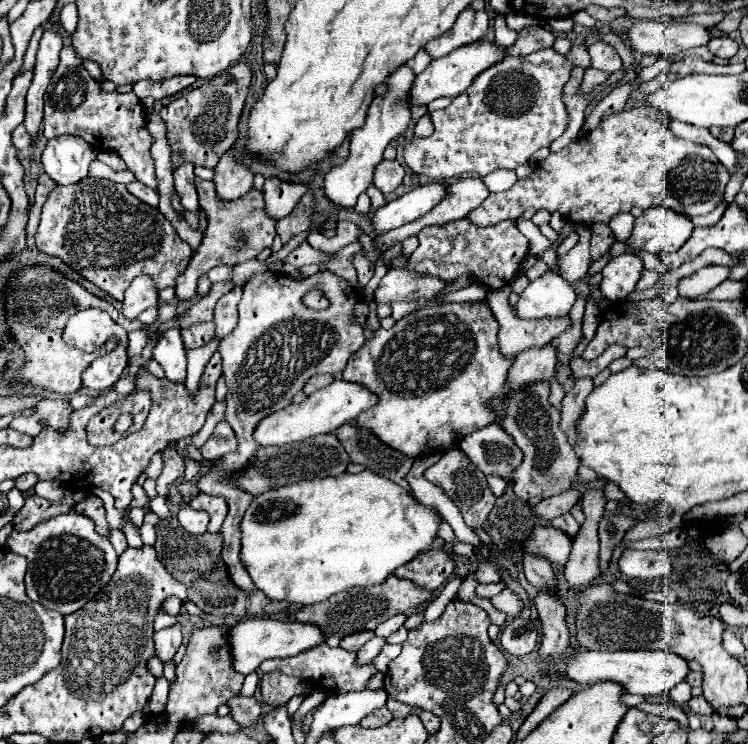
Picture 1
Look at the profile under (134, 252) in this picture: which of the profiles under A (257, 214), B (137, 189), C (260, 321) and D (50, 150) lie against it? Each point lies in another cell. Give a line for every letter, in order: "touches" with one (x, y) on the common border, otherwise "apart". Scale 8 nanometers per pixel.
A: touches (183, 269)
B: touches (138, 198)
C: apart
D: touches (72, 183)

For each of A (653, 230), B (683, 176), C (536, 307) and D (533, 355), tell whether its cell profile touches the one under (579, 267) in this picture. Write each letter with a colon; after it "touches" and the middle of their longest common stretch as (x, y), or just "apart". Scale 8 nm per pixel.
A: apart
B: touches (582, 223)
C: touches (560, 273)
D: apart

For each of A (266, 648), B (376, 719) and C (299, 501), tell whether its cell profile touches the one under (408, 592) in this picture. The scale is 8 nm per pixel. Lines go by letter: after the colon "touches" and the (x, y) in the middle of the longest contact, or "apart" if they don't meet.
A: touches (312, 623)
B: apart
C: touches (345, 590)

